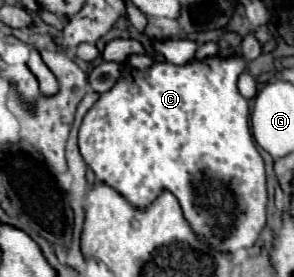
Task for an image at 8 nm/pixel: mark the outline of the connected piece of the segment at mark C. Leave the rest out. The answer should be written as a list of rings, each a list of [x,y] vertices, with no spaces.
[[[250,33],[242,41],[240,55],[234,55],[234,57],[218,57],[216,55],[216,57],[206,57],[202,61],[190,61],[190,63],[186,63],[182,67],[172,65],[168,61],[156,61],[156,65],[152,65],[146,71],[138,71],[138,69],[126,67],[122,71],[122,77],[116,81],[116,85],[108,93],[102,93],[102,97],[86,113],[86,117],[82,121],[82,127],[80,127],[80,137],[78,137],[80,153],[84,157],[84,161],[90,165],[90,169],[96,173],[96,179],[108,183],[112,189],[116,189],[120,195],[124,195],[134,207],[142,207],[142,209],[148,207],[160,195],[162,189],[170,189],[178,197],[178,201],[182,205],[182,211],[184,211],[184,217],[188,219],[188,223],[194,229],[194,233],[198,237],[202,237],[202,239],[206,239],[208,245],[212,245],[214,249],[232,251],[232,253],[236,253],[238,249],[252,247],[256,243],[256,239],[260,237],[262,227],[266,225],[266,203],[268,203],[266,171],[264,171],[264,161],[262,161],[260,153],[256,151],[254,137],[250,133],[250,125],[248,125],[250,123],[250,107],[248,107],[248,101],[238,93],[236,81],[238,81],[238,75],[242,71],[246,71],[248,63],[254,61],[260,53],[262,53],[262,47],[260,47],[258,39]]]

